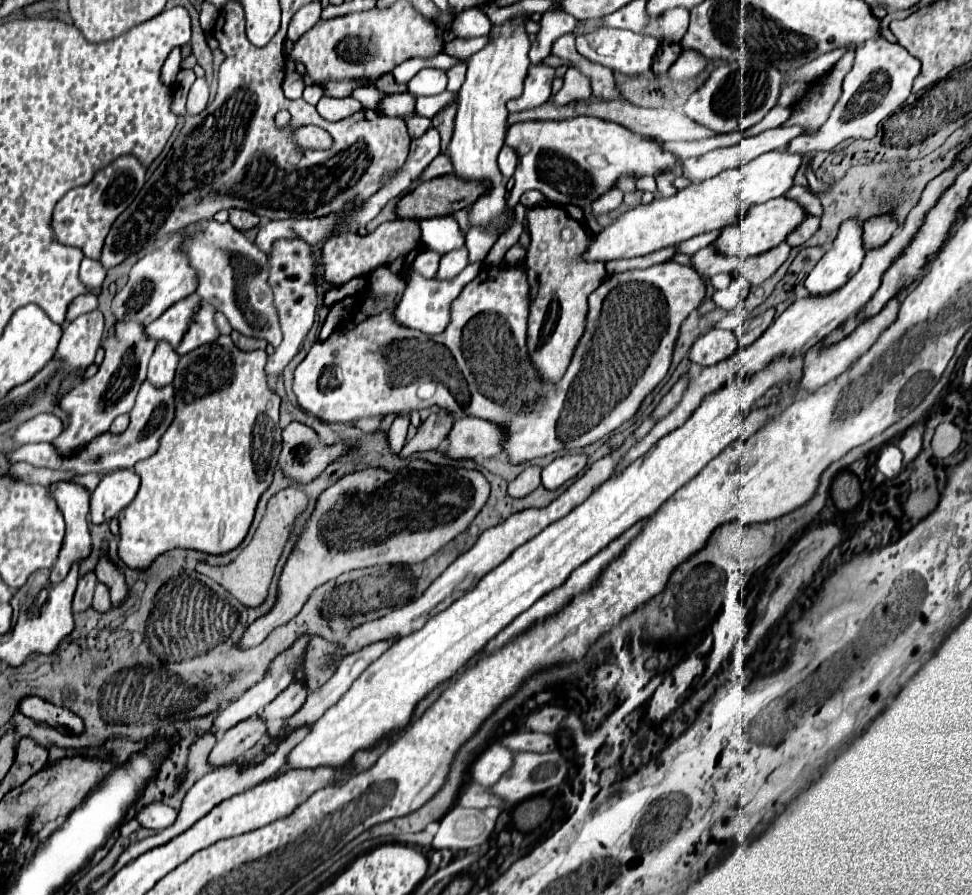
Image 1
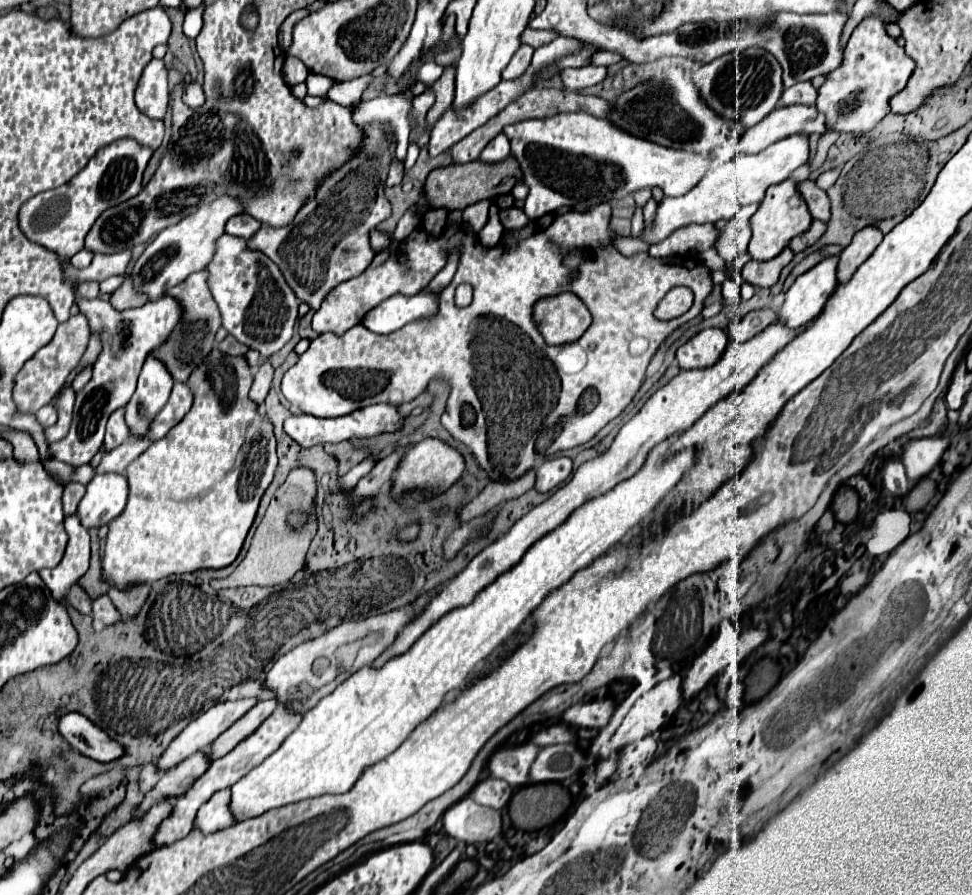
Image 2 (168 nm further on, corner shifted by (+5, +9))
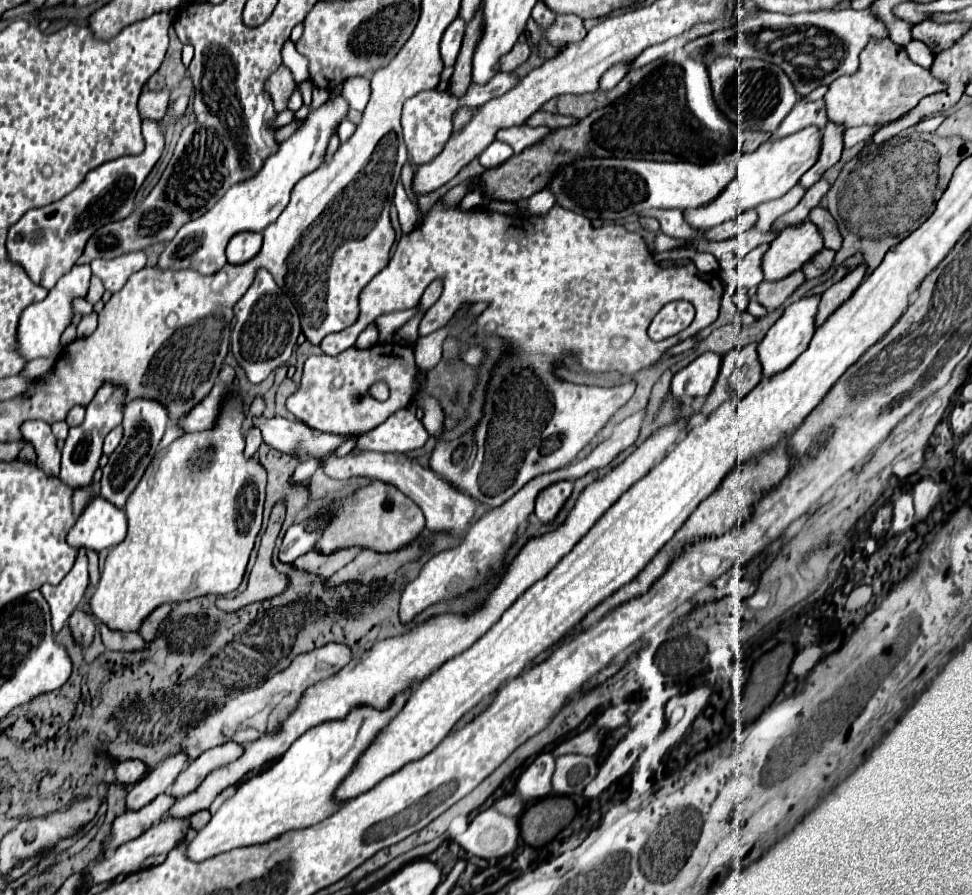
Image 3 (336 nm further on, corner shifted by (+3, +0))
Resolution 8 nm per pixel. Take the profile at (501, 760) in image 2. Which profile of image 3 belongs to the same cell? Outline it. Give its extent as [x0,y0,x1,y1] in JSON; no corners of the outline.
[514,752,554,800]

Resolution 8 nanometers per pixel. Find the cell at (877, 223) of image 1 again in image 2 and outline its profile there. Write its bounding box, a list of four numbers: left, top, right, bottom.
[838,227,882,283]

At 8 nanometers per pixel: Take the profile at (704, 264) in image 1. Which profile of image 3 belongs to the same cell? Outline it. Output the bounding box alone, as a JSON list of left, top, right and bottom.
[754,186,806,232]

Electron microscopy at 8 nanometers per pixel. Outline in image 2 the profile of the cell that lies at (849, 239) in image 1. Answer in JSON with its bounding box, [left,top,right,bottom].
[776,255,838,329]

